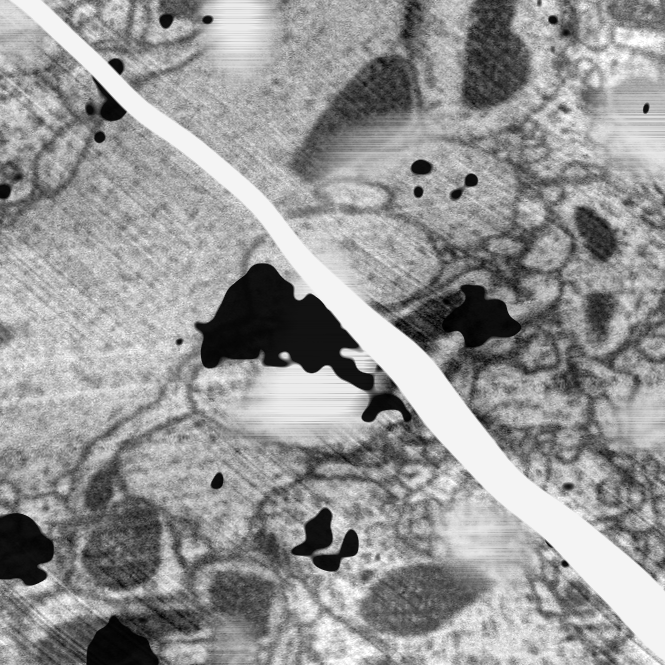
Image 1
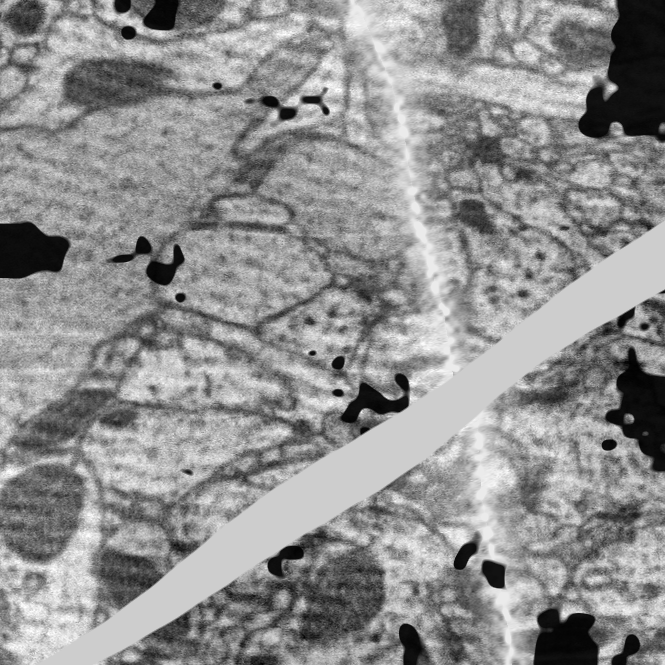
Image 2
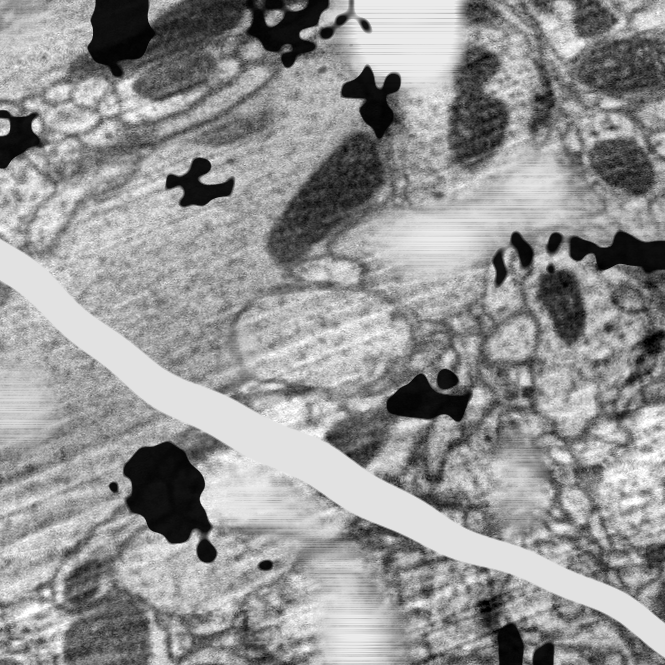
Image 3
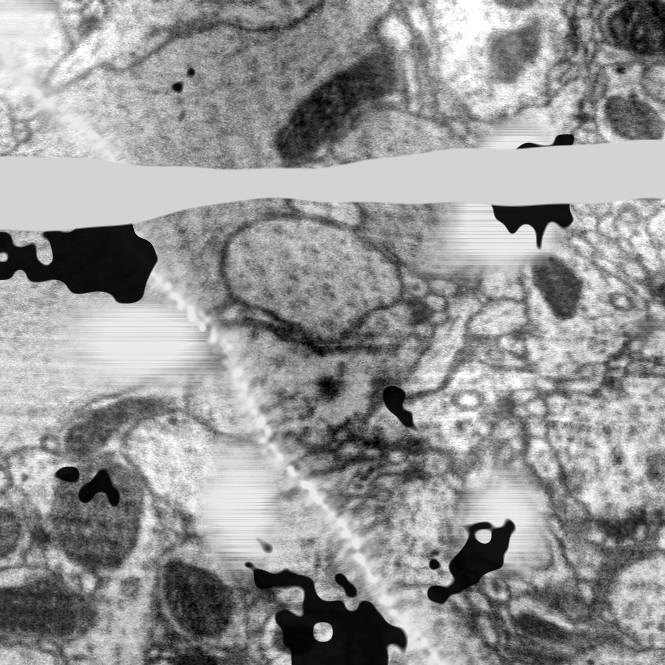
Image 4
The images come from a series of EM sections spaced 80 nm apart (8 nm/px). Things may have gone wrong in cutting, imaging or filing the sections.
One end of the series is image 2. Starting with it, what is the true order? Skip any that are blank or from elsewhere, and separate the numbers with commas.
2, 4, 3, 1

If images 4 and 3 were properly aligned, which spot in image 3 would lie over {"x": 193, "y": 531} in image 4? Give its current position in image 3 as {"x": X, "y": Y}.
{"x": 207, "y": 630}

